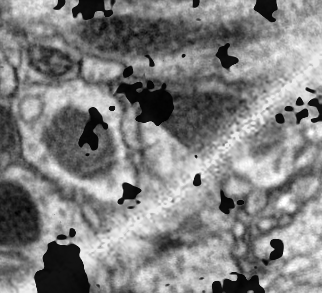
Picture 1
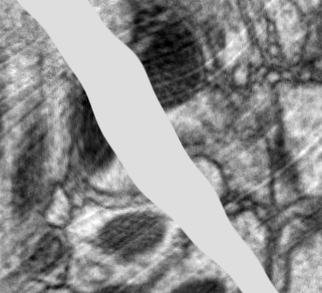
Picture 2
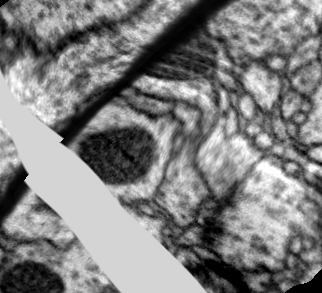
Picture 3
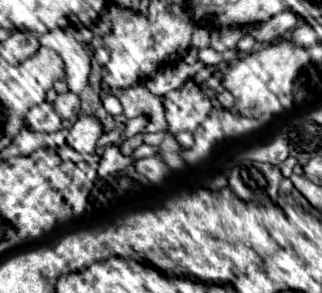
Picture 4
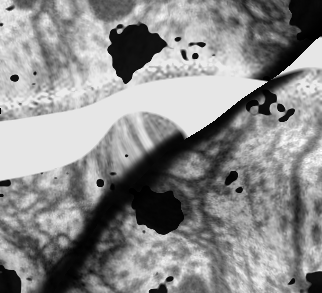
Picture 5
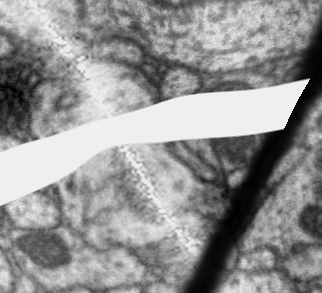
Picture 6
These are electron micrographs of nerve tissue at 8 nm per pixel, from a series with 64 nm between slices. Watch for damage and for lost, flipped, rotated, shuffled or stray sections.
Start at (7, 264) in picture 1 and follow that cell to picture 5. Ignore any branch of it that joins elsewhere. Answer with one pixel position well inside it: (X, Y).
(61, 3)

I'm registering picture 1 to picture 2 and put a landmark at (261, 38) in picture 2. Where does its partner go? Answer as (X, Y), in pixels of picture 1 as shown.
(274, 207)

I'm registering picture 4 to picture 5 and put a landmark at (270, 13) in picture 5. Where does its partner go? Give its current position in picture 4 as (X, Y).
(292, 173)

